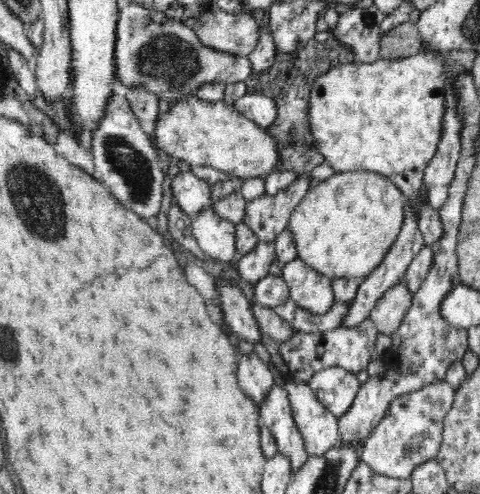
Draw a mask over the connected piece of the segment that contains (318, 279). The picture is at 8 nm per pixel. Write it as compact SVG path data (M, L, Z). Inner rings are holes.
M298 256L291 261L283 266L282 273L289 288L289 296L310 313L325 313L335 300L332 281L307 266Z

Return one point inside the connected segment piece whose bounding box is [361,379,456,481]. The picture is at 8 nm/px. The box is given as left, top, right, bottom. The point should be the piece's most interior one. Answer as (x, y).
(411, 432)

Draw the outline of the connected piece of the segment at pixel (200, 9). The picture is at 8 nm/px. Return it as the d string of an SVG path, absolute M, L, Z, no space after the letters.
M215 2L200 4L190 4L184 7L184 13L181 22L188 26L204 46L210 49L228 53L240 57L248 57L254 50L259 39L259 27L253 16L245 11L236 15L229 14Z

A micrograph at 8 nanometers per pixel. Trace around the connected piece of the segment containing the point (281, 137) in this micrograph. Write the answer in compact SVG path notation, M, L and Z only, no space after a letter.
M330 36L324 42L310 39L302 50L296 50L296 52L290 54L277 54L272 67L268 67L261 73L248 75L245 80L247 92L270 97L277 106L276 120L266 130L277 141L278 171L290 170L299 174L310 173L315 166L324 162L325 158L317 152L312 131L309 130L307 117L309 92L313 80L318 75L354 61L352 49L348 49L347 46Z

